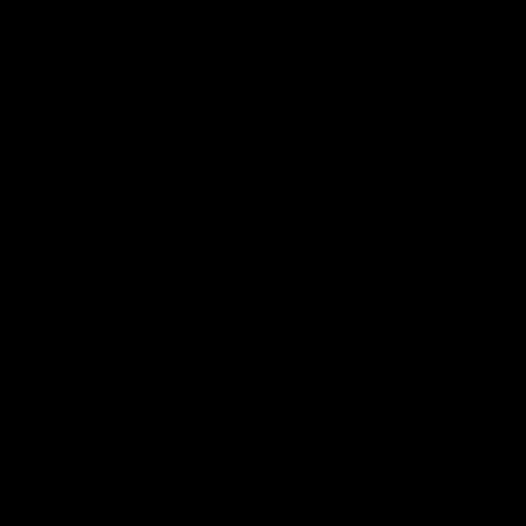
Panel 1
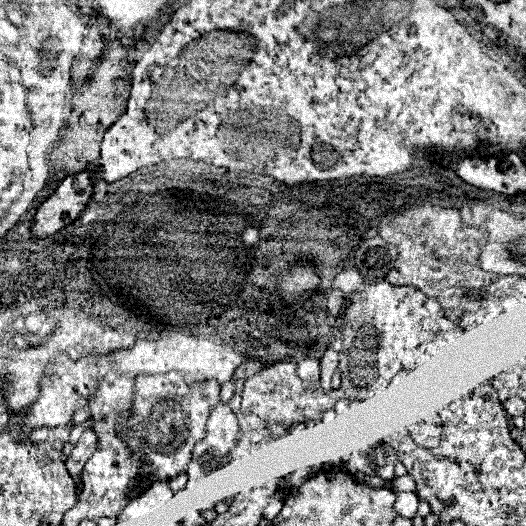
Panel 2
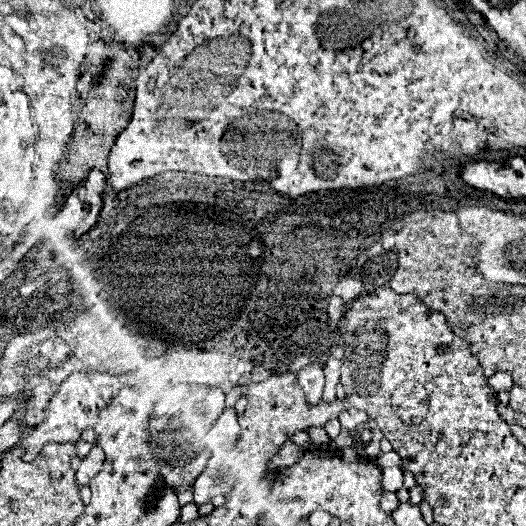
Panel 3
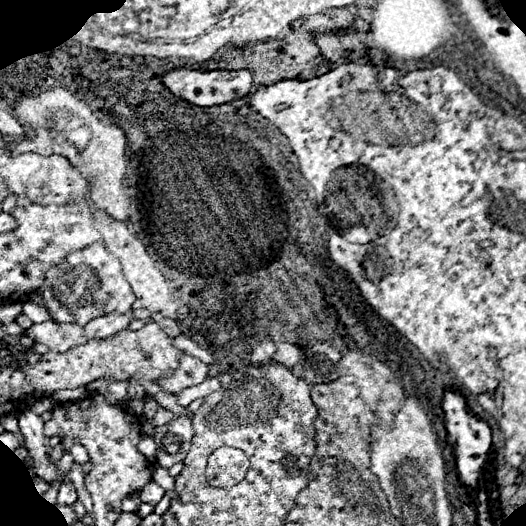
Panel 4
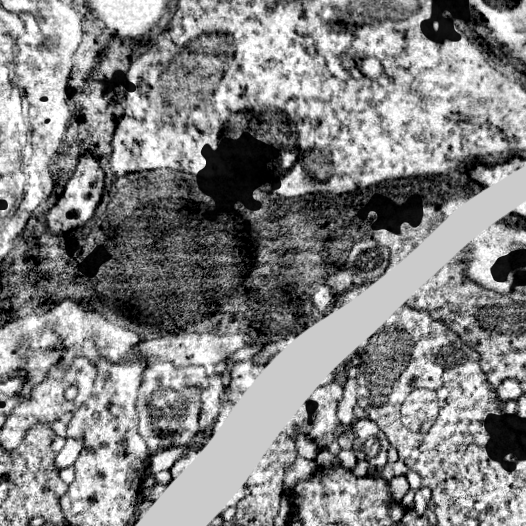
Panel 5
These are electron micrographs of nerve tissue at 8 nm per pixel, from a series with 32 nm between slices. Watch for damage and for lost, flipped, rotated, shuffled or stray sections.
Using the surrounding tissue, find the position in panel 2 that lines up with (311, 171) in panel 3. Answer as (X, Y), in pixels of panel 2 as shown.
(308, 164)

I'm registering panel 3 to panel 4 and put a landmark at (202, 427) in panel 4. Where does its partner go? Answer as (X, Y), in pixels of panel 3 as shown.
(364, 400)

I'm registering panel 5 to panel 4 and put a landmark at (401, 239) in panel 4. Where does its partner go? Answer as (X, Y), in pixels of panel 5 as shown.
(310, 125)

